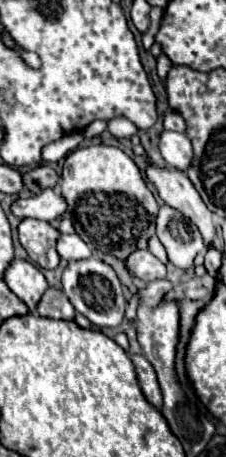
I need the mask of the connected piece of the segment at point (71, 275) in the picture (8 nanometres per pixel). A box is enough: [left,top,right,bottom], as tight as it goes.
[63,258,127,328]

